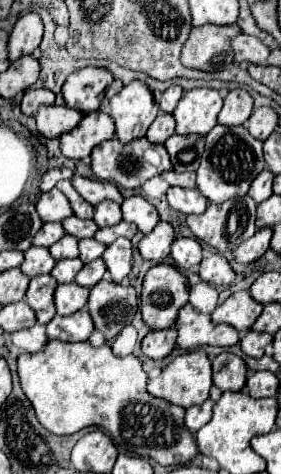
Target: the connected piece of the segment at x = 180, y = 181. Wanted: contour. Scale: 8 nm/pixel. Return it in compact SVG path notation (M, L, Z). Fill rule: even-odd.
M167 171L161 175L169 185L173 187L195 187L195 173L187 171L187 173L175 173L175 171Z

